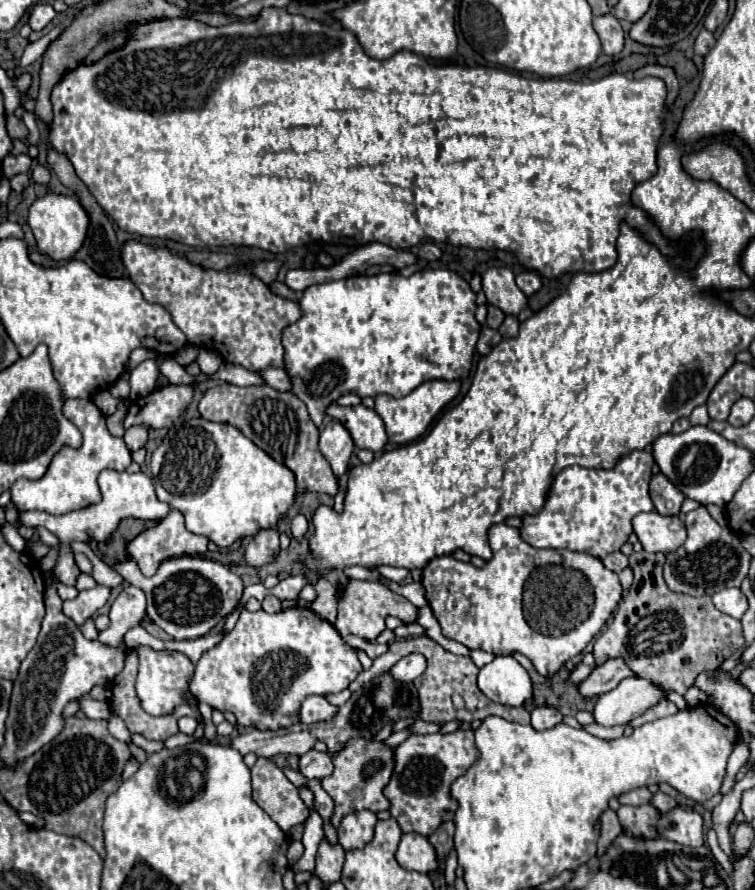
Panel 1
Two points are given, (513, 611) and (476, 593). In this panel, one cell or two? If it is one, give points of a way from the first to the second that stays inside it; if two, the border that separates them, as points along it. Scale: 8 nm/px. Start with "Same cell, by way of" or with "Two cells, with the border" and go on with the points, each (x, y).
Same cell, by way of (494, 607)

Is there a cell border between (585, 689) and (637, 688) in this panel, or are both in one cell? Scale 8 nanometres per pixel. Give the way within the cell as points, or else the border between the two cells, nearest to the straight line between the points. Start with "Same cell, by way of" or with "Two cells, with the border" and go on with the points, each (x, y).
Two cells, with the border (597, 698), (615, 689), (625, 678), (633, 677), (634, 675)

